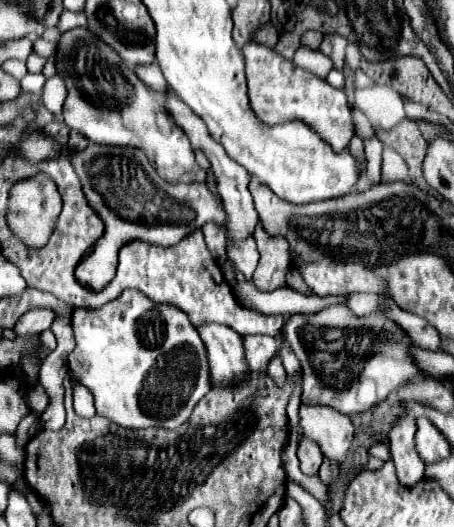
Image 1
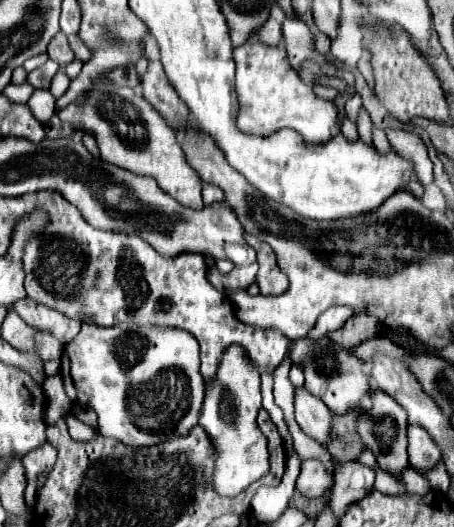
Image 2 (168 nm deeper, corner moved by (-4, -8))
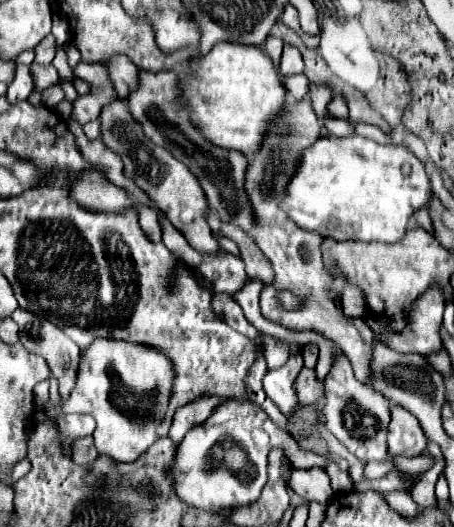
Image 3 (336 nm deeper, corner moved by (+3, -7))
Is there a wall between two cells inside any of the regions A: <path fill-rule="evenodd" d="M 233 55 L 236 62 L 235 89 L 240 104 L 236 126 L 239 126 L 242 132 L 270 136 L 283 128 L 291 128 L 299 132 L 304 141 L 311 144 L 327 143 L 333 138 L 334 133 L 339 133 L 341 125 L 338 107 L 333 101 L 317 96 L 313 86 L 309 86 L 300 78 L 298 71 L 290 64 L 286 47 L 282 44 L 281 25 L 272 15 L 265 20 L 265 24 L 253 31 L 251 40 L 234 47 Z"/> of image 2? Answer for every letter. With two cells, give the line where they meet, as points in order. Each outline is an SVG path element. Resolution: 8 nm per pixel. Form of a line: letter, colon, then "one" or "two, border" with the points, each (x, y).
A: two, border (251, 40), (261, 41), (268, 45), (281, 44)

